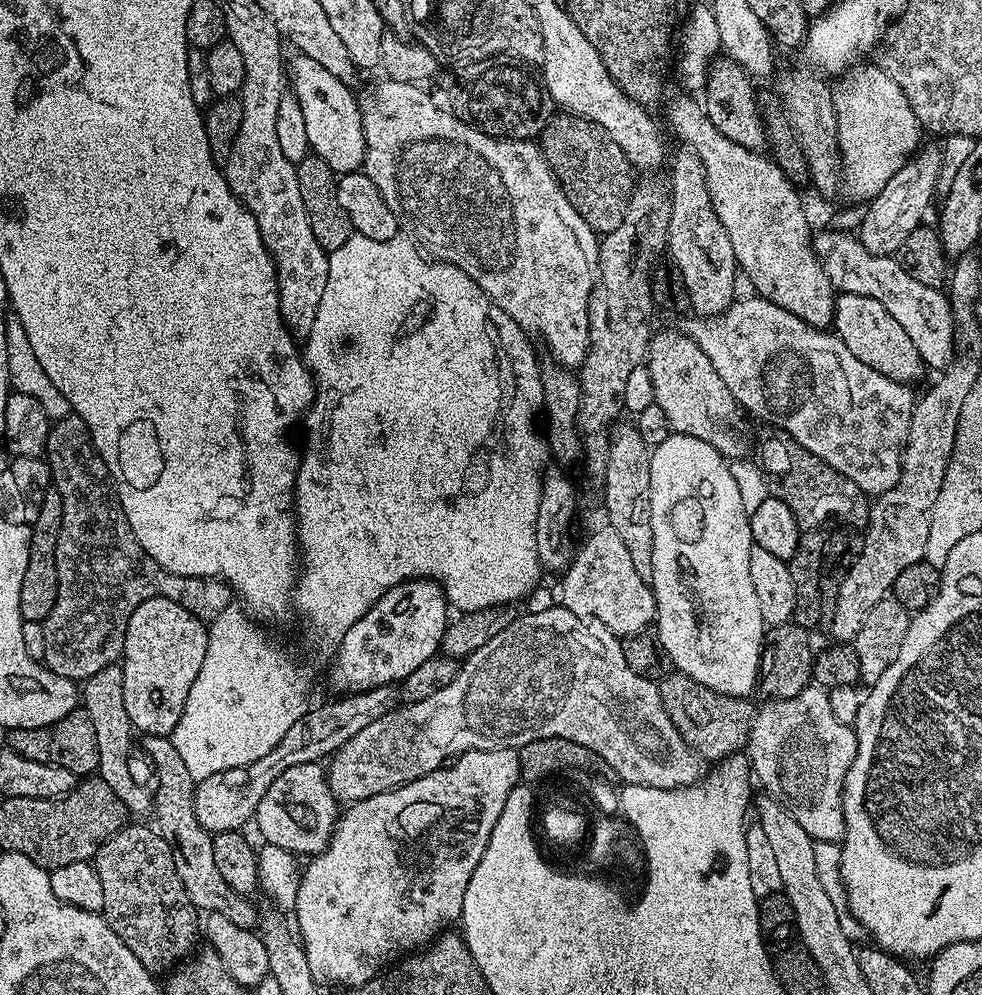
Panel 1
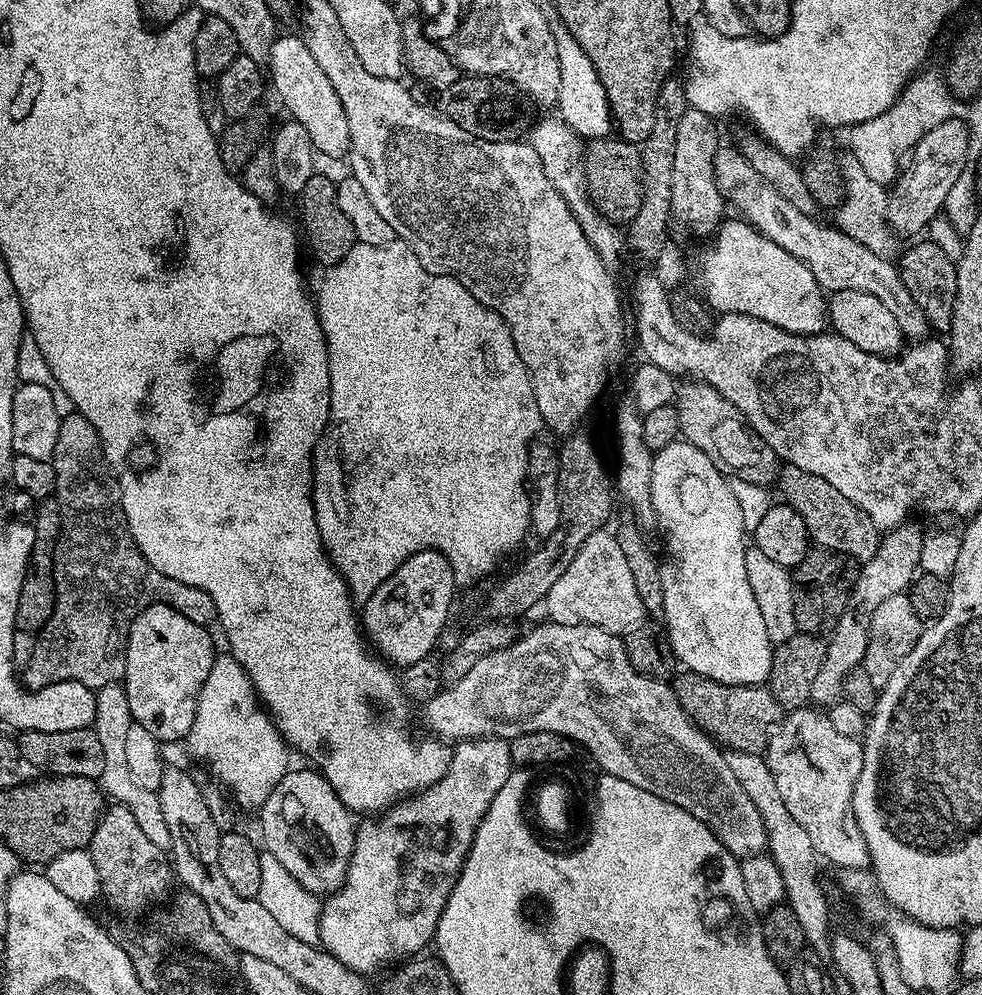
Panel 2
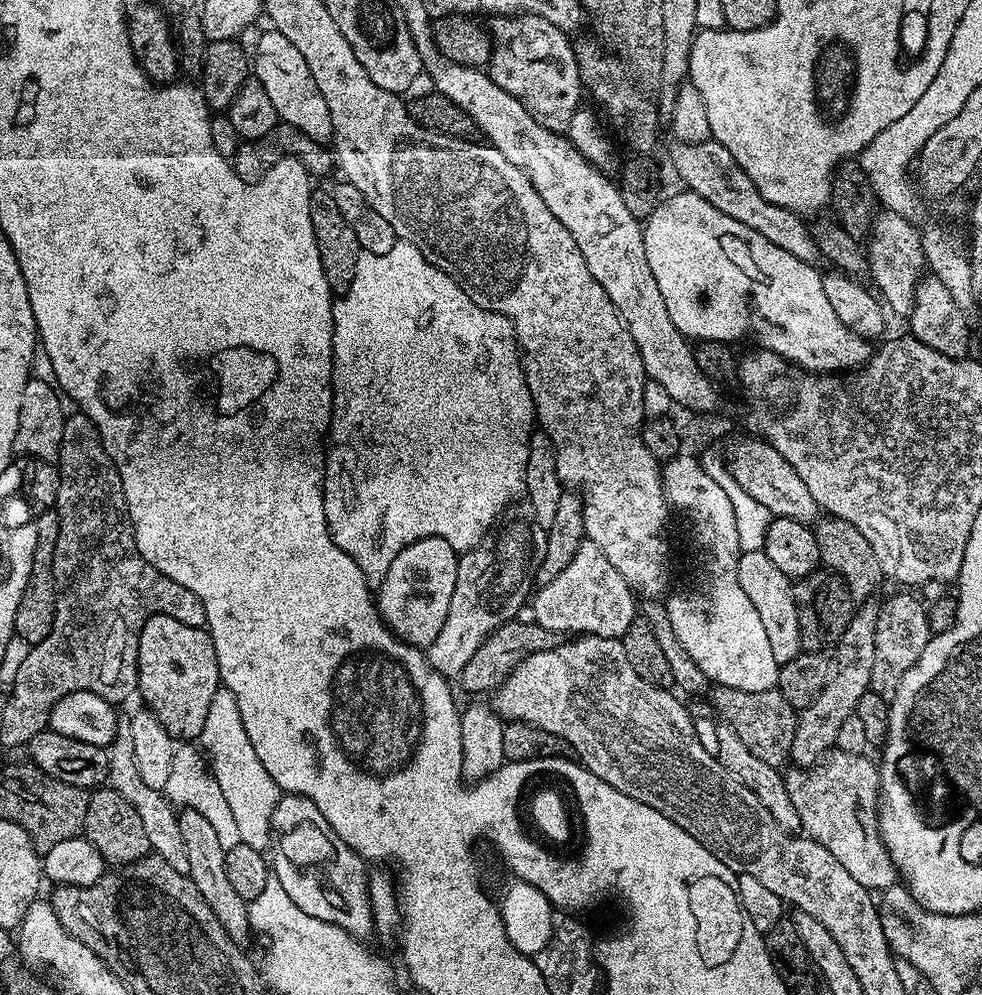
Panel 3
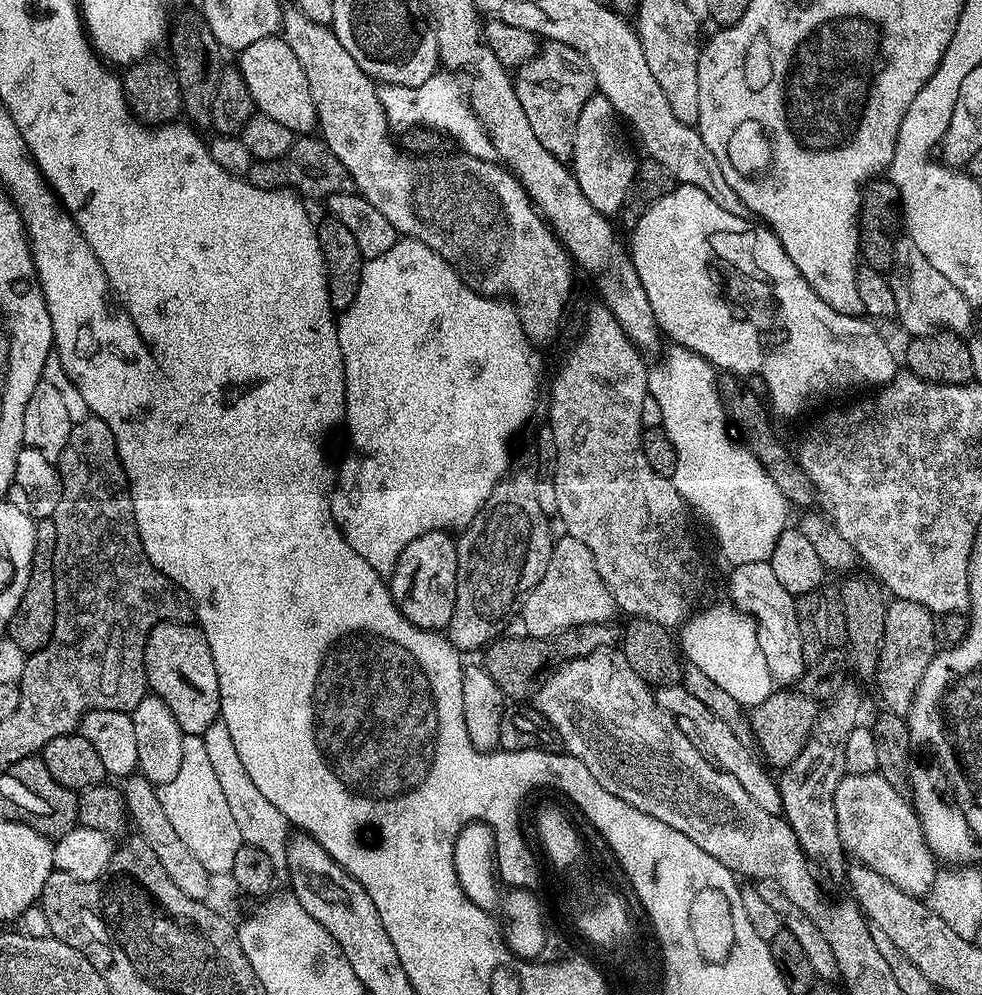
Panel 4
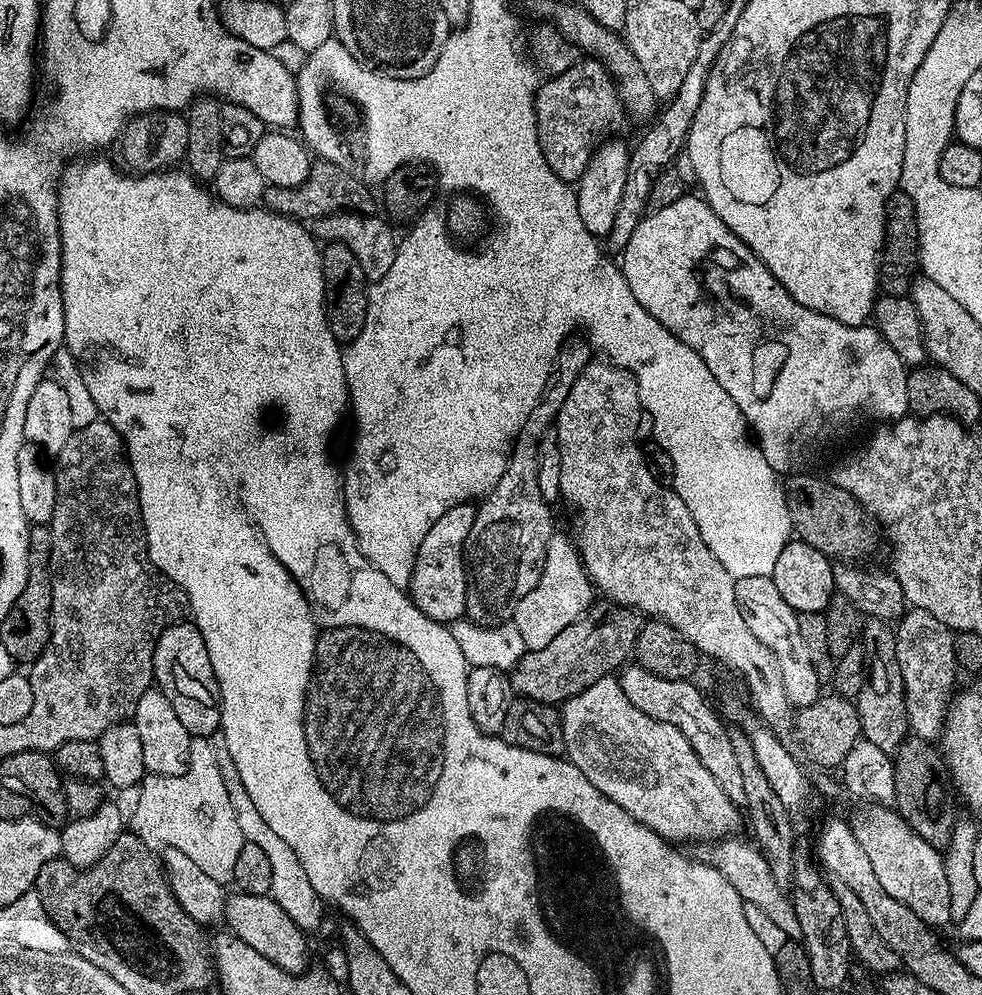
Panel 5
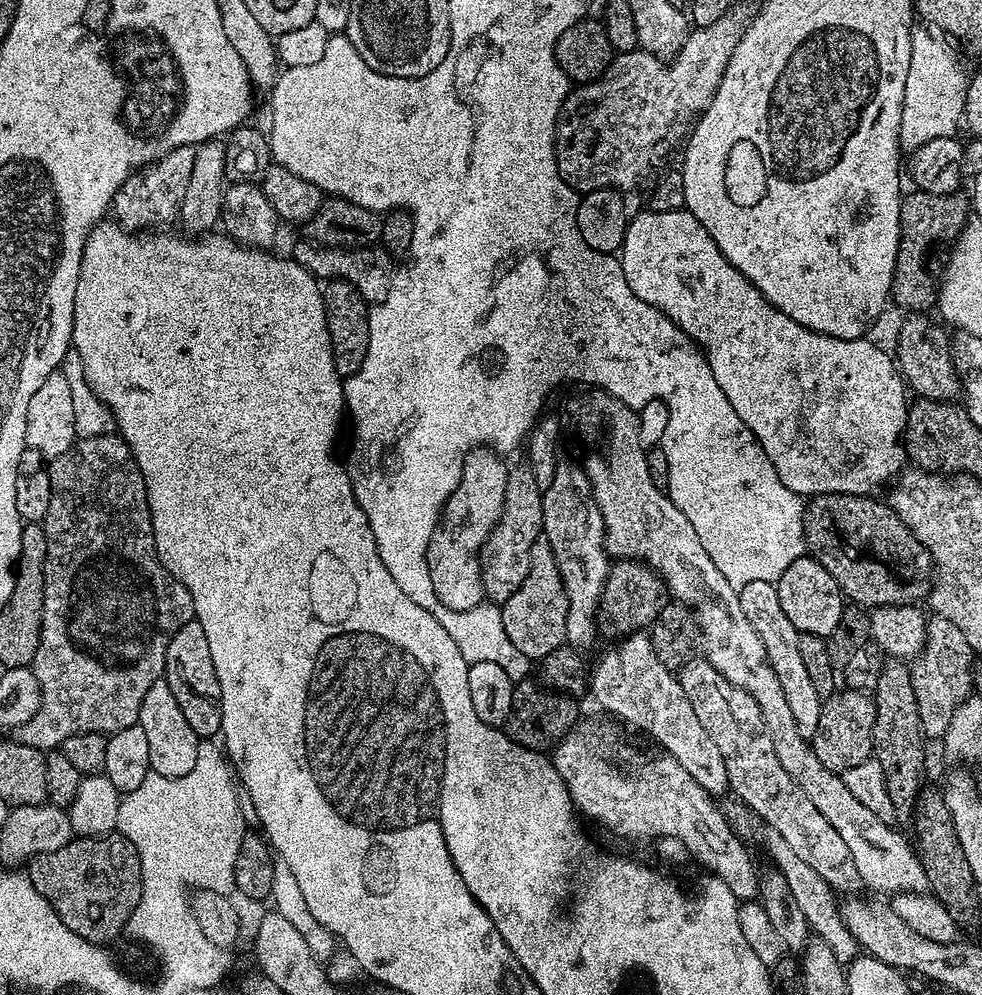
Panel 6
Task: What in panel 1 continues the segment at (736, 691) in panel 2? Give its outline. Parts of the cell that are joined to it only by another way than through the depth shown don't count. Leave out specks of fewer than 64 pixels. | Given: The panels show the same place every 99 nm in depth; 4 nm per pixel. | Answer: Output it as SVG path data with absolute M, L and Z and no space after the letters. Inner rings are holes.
M675 670L669 671L659 681L659 685L662 706L666 714L670 714L670 722L674 722L678 734L682 734L684 741L697 756L705 761L719 762L726 756L739 753L747 745L752 720L756 716L756 708L751 704L751 699L718 694L694 682L694 678Z

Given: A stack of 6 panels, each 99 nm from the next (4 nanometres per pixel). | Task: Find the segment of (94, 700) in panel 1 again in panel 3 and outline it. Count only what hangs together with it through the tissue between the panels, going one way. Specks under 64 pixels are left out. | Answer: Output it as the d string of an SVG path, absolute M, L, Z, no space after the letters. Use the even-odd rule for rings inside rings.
M127 722L117 723L116 737L108 748L108 779L107 783L134 810L138 810L138 818L142 818L142 826L146 829L149 849L166 862L166 866L174 866L174 870L187 873L190 870L190 858L186 850L186 842L182 842L182 830L178 823L178 812L171 800L163 792L150 790L146 782L138 775L138 765L134 762L134 738L130 738L130 726Z

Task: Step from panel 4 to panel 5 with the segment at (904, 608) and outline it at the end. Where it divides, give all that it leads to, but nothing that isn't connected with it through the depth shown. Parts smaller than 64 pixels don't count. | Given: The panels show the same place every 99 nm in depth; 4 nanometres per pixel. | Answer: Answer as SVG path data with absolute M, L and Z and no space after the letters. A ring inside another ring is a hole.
M913 607L897 621L894 631L895 656L903 678L909 731L923 740L935 741L943 731L952 686L958 673L954 633L926 610Z

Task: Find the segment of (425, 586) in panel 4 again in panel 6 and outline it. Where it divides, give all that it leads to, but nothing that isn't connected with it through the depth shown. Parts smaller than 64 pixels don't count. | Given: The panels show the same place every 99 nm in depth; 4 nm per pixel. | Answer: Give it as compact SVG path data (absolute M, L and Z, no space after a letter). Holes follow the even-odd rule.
M487 446L473 448L468 453L462 466L462 478L444 503L426 550L434 594L438 594L442 606L450 606L450 610L455 612L474 610L474 606L486 600L480 573L480 545L502 514L509 465L500 460L503 459Z

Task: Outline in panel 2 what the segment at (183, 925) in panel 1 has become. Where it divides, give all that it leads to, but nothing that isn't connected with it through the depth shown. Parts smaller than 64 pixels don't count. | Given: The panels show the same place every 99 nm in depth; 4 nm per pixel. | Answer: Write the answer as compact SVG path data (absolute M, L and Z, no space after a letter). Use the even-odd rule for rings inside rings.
M112 802L105 807L87 849L98 869L102 900L114 911L124 916L136 916L156 906L151 904L169 899L174 885L174 869L169 857L165 849L154 846L154 842L146 838L146 833L138 827L138 821L126 806Z

